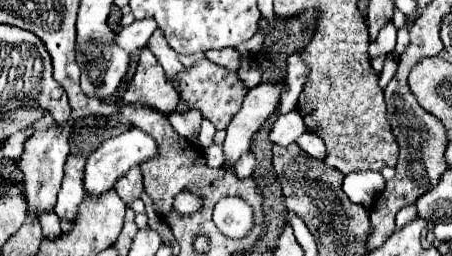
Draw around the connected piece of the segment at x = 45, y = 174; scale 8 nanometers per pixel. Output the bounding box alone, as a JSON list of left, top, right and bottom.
[17,127,69,215]

